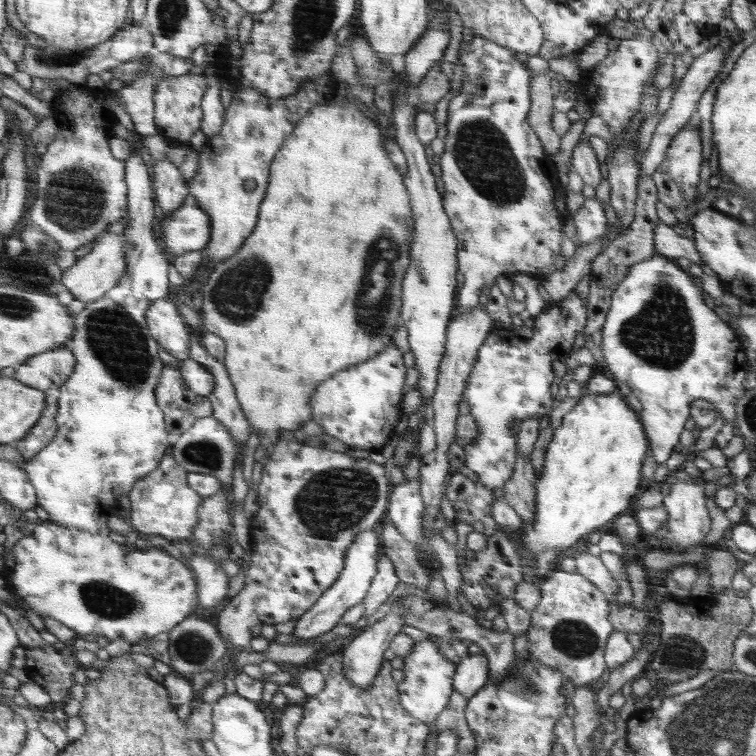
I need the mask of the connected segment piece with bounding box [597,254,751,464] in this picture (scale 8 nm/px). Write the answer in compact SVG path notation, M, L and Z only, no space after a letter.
M654 254L648 260L631 266L628 274L620 281L617 289L612 293L611 305L608 309L604 326L597 338L602 347L602 354L604 354L604 368L614 380L624 382L632 390L632 395L642 405L642 425L645 426L646 433L649 434L650 444L653 449L651 455L656 459L658 464L666 462L670 454L675 450L675 447L679 444L680 434L685 429L685 424L688 420L690 410L692 410L694 400L703 399L708 401L708 403L712 404L713 408L715 407L715 410L718 410L724 423L730 423L730 425L735 426L735 421L737 420L735 407L738 401L745 396L744 378L746 378L751 368L746 366L746 356L742 352L742 344L740 344L740 340L738 340L738 336L734 334L734 331L704 304L702 290L692 282L692 276L688 276L684 270L680 270L678 266L674 266L666 256Z

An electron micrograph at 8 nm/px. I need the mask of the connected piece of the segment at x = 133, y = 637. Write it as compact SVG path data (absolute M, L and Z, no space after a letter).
M55 521L40 522L32 531L27 531L26 536L21 539L14 546L14 555L16 560L15 568L9 572L8 582L9 589L13 590L15 594L23 597L27 604L33 609L35 613L43 618L43 616L54 616L56 620L64 622L66 626L70 626L78 633L83 635L98 635L107 637L111 641L124 639L133 644L146 644L150 639L156 635L170 633L170 630L177 624L180 624L185 618L196 616L194 612L198 612L201 607L200 598L197 596L197 573L190 566L186 558L178 560L172 557L166 551L158 550L160 547L147 548L146 550L136 550L136 545L122 544L118 541L112 540L110 537L99 535L98 533L88 532L79 528L67 527Z

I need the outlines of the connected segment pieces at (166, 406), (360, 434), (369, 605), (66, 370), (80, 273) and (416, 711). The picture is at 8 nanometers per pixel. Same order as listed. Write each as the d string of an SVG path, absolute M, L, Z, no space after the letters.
M179 359L176 368L167 365L165 371L162 371L160 382L157 386L157 405L164 410L165 425L169 430L169 437L172 443L178 440L184 432L189 431L199 419L205 419L213 415L212 402L208 397L194 393L186 385L180 366L181 361Z
M390 344L386 352L373 360L338 372L334 380L326 380L314 396L314 422L326 435L348 444L352 449L381 451L386 443L393 441L394 427L402 421L400 402L406 382L406 366L398 346Z
M381 550L377 574L374 575L369 592L362 602L365 606L363 622L390 598L390 594L394 592L398 582L399 578L393 560L390 560L390 557L384 554L384 550Z
M62 346L60 349L34 356L28 363L16 368L16 378L22 381L23 384L41 389L42 391L49 392L56 387L61 390L74 375L74 372L77 371L77 364L78 357L74 355L70 346Z
M108 230L97 239L94 250L88 256L78 259L72 267L63 273L62 283L74 294L76 299L88 305L98 302L113 288L116 288L126 276L128 267L127 236L111 233Z
M432 641L416 642L415 647L404 658L404 679L399 682L401 703L405 709L422 722L433 723L436 717L444 710L452 694L453 676L457 665L438 653L440 644Z

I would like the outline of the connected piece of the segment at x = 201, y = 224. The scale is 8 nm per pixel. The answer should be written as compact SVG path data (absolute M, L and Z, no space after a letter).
M189 194L180 208L160 217L158 230L164 252L177 257L208 246L212 221L209 213Z

